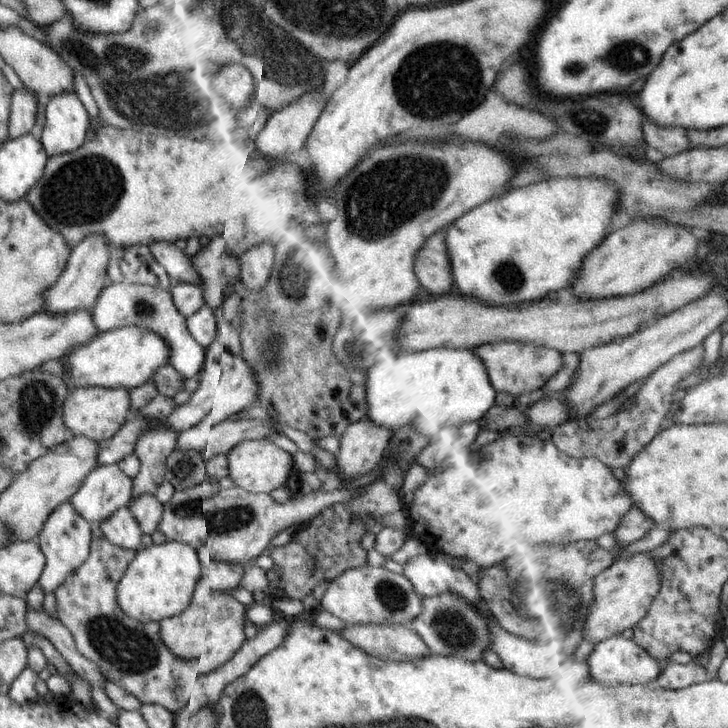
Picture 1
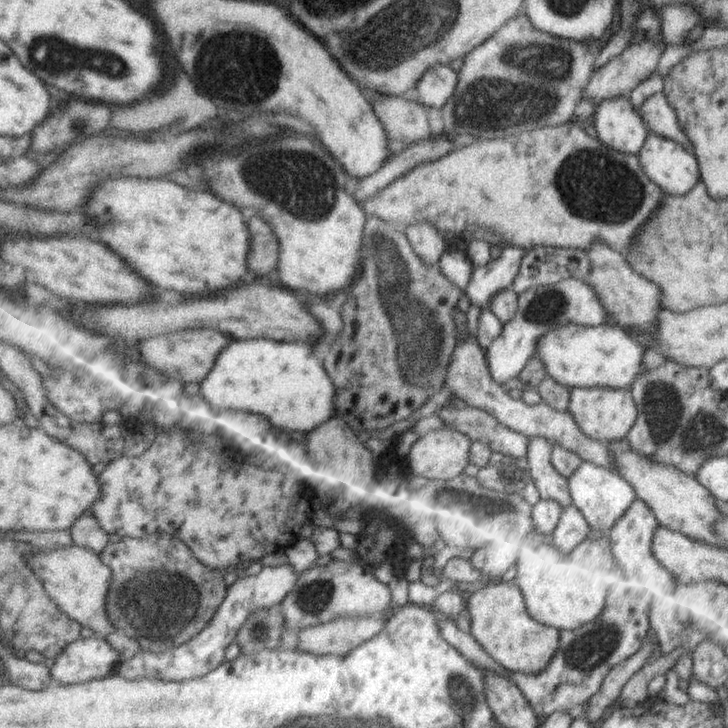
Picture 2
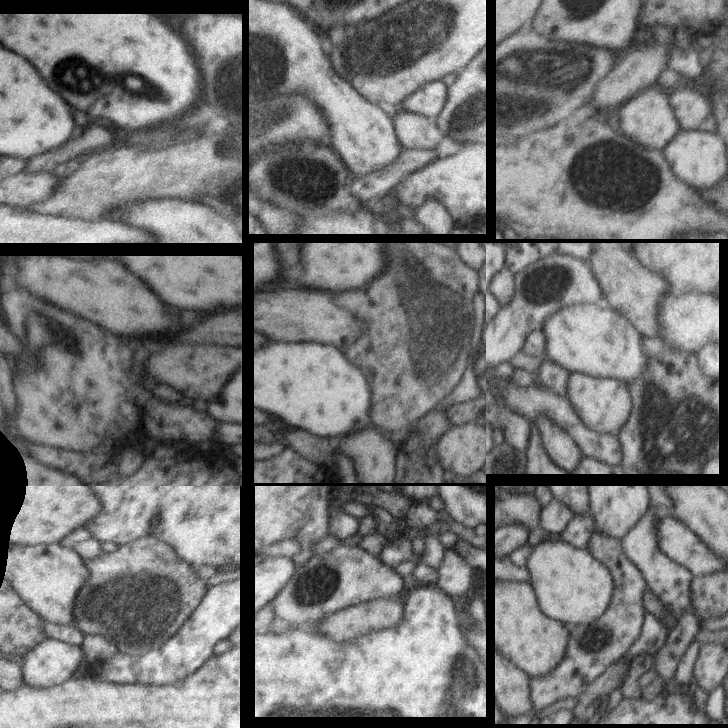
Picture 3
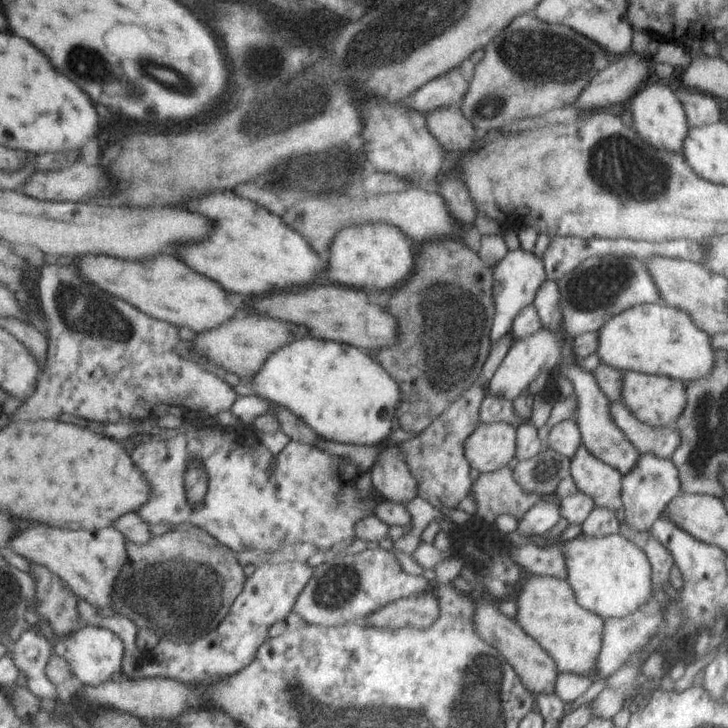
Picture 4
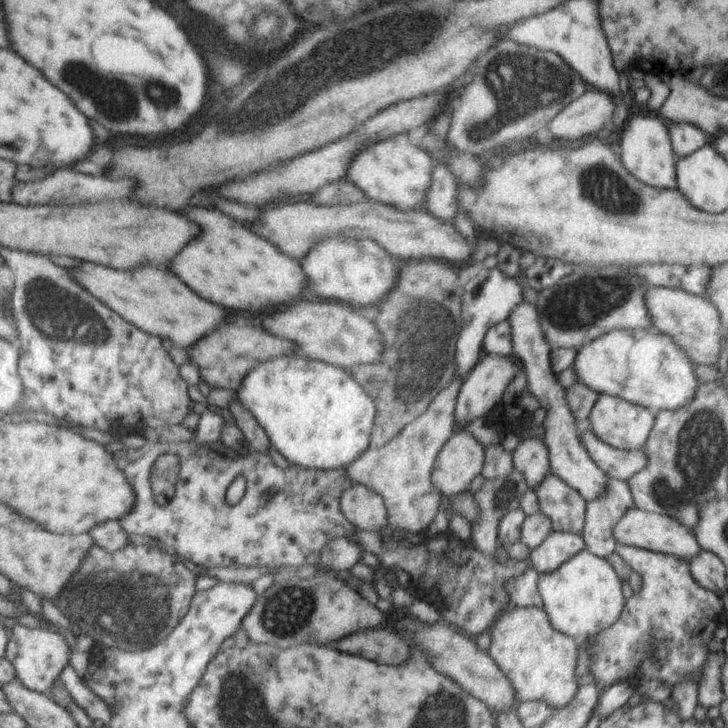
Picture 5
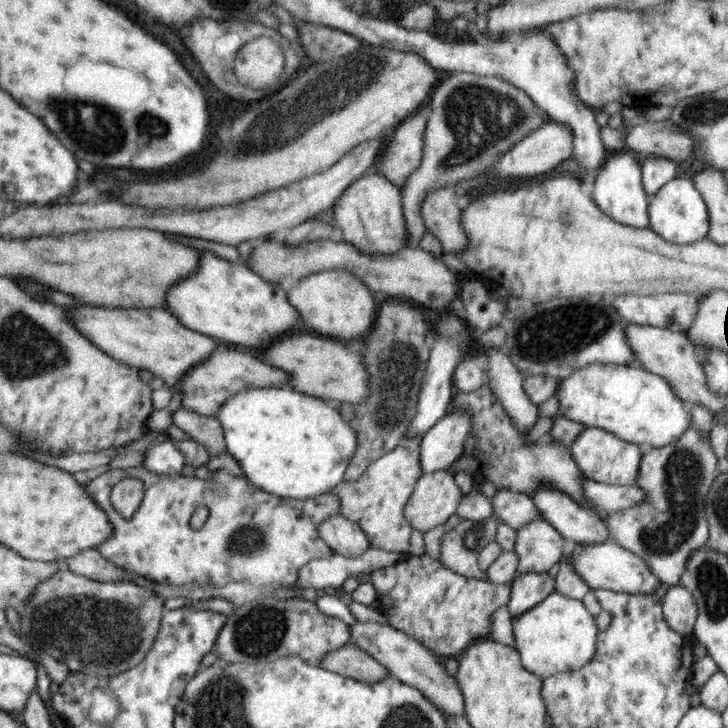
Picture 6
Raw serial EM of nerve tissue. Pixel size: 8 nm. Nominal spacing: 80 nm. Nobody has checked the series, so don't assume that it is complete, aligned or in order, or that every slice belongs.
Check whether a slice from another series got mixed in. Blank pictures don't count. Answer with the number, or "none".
none

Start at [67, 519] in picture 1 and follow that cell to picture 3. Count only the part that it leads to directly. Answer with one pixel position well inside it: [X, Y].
[670, 580]

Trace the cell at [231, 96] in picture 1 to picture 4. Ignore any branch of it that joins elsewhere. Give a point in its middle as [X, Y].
[449, 90]

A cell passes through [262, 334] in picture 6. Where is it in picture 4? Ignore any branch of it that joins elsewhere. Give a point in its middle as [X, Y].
[251, 251]

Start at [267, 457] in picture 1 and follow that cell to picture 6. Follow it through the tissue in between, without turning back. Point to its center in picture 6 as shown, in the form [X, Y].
[436, 498]

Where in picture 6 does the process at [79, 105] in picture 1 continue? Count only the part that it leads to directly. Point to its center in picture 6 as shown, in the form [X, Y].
[619, 189]

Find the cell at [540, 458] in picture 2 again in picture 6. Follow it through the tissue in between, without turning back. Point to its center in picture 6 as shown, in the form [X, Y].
[539, 545]

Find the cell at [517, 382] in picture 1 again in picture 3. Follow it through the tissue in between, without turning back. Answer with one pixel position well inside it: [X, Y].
[198, 372]

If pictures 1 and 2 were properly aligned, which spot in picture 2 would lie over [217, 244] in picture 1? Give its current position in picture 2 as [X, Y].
[466, 246]

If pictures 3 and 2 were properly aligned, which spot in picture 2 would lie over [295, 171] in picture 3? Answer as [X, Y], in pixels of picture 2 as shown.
[286, 176]

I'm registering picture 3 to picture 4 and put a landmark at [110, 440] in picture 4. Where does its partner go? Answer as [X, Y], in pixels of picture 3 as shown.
[71, 471]

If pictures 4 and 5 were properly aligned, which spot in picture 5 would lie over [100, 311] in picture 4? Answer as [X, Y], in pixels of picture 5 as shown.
[75, 312]

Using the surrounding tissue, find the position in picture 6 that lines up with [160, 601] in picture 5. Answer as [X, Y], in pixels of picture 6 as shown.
[136, 626]

